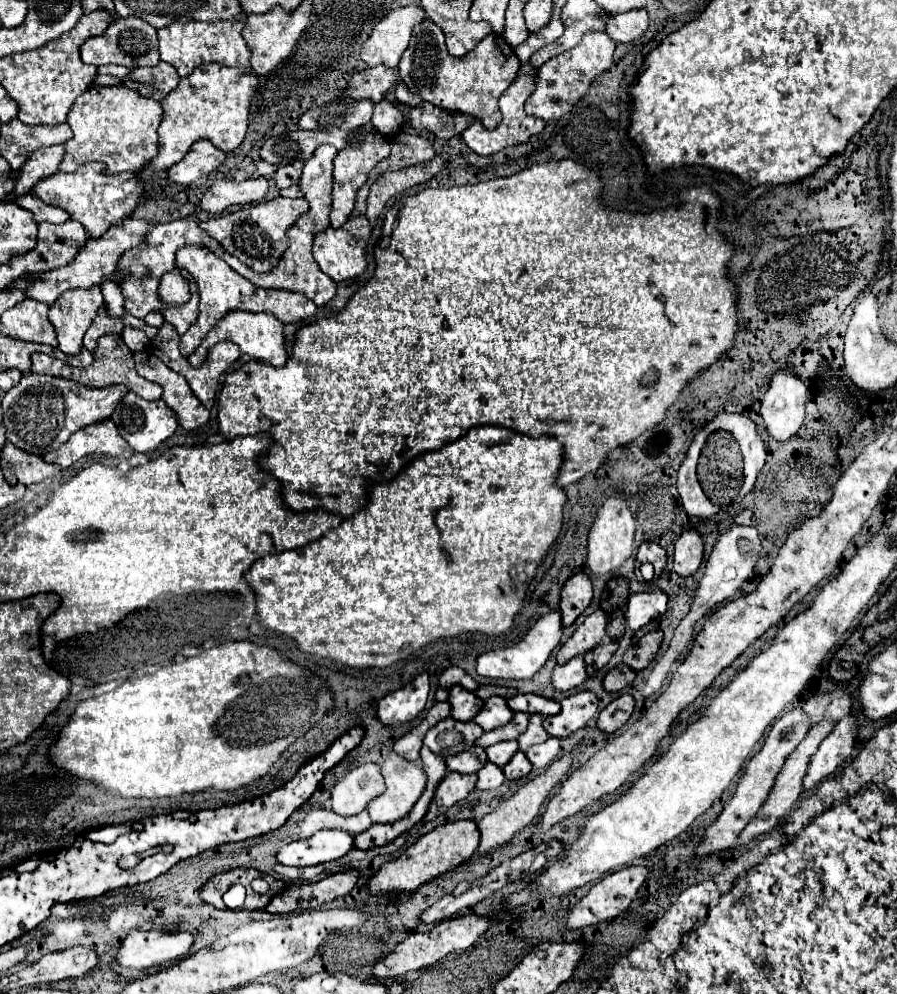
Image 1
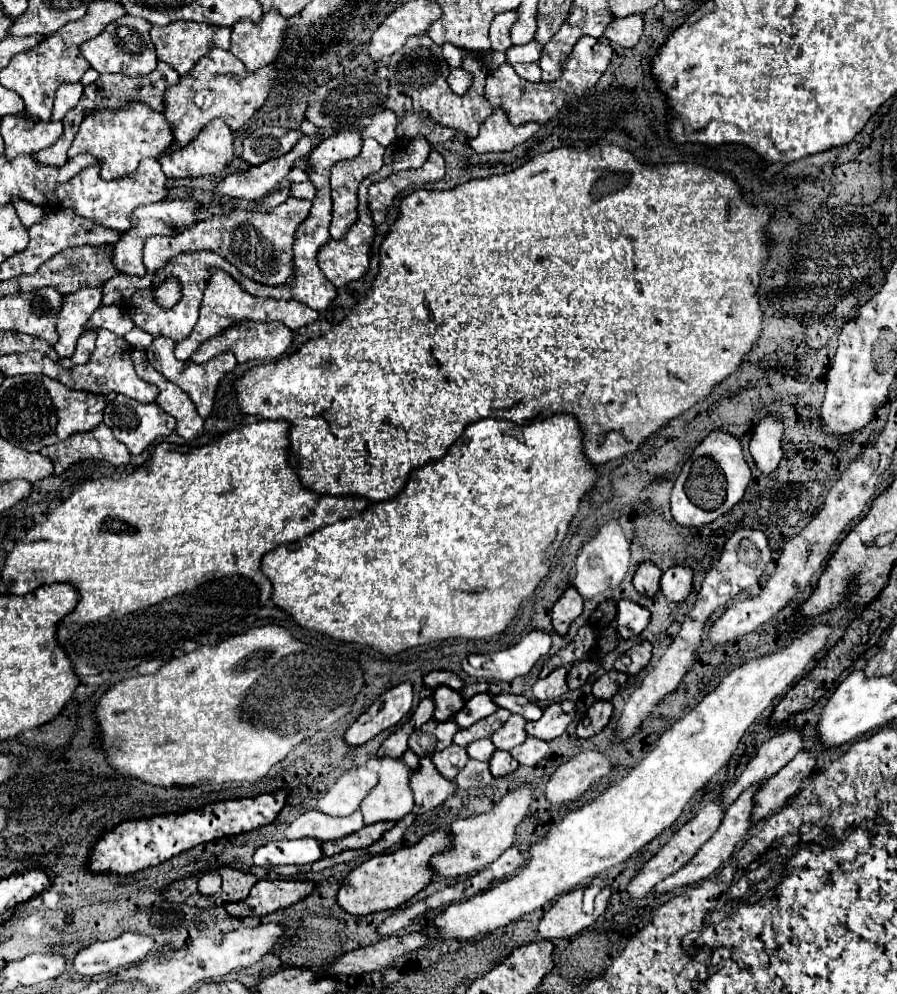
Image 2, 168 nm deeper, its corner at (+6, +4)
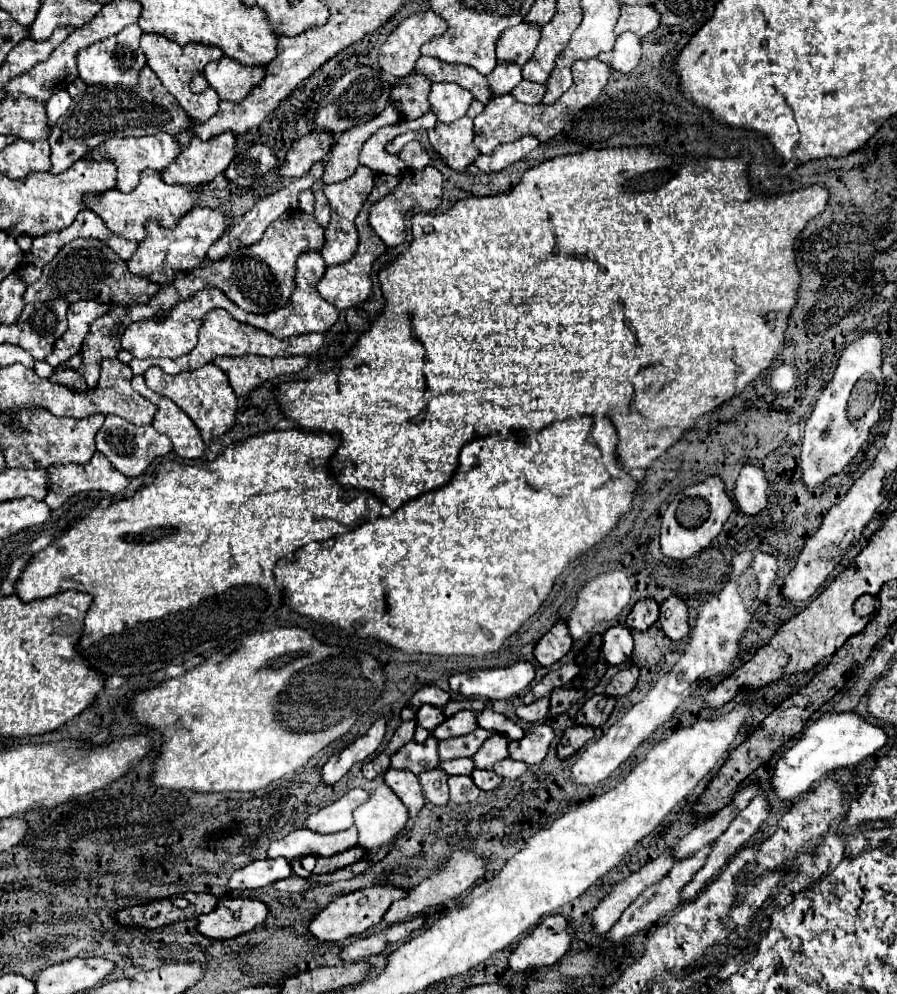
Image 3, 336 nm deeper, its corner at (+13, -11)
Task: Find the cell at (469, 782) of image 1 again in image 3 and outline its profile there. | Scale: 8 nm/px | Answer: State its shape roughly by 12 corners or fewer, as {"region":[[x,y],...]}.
{"region":[[389,768],[385,782],[409,810],[407,828],[413,828],[425,806],[419,780],[413,772]]}

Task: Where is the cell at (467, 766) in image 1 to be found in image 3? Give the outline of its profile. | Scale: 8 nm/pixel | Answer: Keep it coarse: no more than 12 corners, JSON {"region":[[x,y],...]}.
{"region":[[419,774],[427,802],[447,804],[449,774]]}

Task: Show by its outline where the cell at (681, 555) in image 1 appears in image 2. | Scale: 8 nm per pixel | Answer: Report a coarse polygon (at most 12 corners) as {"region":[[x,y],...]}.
{"region":[[672,567],[662,575],[660,589],[672,603],[692,591],[692,571]]}

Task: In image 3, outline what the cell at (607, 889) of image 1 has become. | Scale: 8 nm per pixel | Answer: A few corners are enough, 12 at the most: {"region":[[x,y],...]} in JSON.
{"region":[[547,916],[509,956],[509,968],[559,962],[573,942],[569,920]]}

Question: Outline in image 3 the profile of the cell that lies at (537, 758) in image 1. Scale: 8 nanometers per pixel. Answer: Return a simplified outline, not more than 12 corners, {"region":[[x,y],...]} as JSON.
{"region":[[505,758],[493,766],[501,778],[517,780],[527,772],[527,764]]}

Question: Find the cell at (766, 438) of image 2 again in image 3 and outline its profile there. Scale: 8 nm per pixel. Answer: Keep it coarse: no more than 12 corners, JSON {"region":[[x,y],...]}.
{"region":[[745,464],[735,500],[745,514],[767,506],[763,468]]}

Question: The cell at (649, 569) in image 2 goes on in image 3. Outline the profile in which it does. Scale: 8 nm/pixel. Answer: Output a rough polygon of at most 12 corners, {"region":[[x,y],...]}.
{"region":[[639,600],[627,626],[647,630],[659,616],[655,600]]}

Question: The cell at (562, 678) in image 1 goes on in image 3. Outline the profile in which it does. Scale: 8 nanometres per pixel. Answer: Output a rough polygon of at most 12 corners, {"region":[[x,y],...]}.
{"region":[[549,696],[517,708],[525,722],[539,722],[549,714]]}

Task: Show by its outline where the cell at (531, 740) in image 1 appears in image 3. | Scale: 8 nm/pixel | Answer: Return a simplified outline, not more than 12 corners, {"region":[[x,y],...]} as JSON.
{"region":[[493,734],[473,756],[475,768],[491,770],[509,756],[509,740]]}

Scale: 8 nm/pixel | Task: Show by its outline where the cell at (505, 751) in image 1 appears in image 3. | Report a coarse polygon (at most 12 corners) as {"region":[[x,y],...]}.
{"region":[[457,758],[439,764],[447,774],[469,776],[475,770],[471,758]]}

